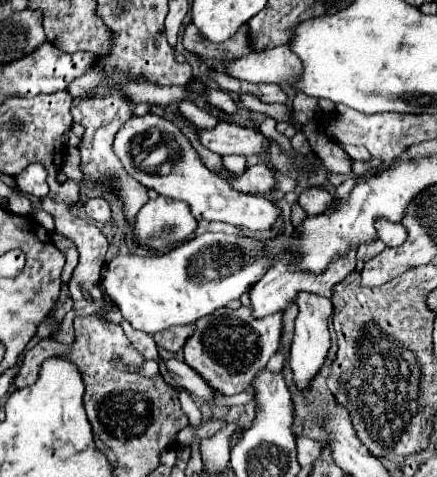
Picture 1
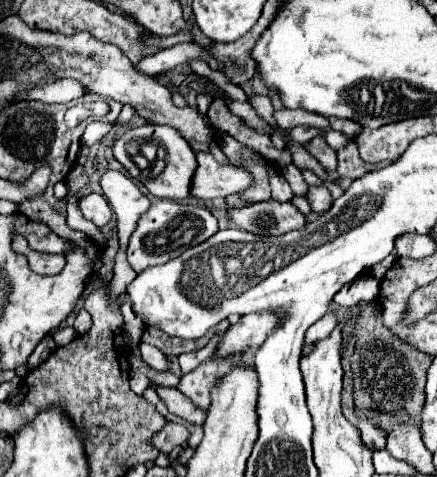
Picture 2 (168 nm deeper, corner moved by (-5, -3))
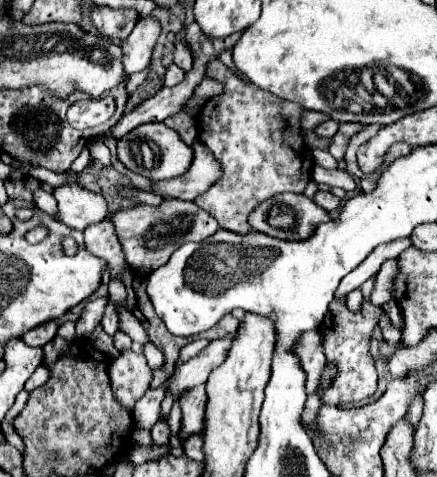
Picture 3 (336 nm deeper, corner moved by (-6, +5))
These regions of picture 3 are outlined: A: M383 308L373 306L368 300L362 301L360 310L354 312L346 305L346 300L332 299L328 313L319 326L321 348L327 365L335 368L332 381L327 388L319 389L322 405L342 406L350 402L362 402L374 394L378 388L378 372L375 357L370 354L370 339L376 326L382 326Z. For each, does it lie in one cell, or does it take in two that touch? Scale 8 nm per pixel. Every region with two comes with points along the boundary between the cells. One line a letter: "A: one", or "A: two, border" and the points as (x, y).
A: one

